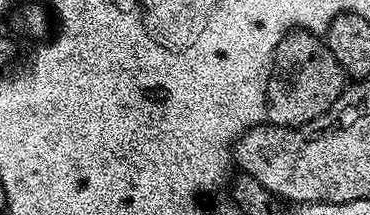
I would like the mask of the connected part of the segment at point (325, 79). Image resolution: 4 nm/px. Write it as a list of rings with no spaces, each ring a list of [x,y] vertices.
[[[293,30],[275,50],[267,85],[266,119],[276,127],[302,127],[320,117],[348,86],[348,76],[317,34]]]

